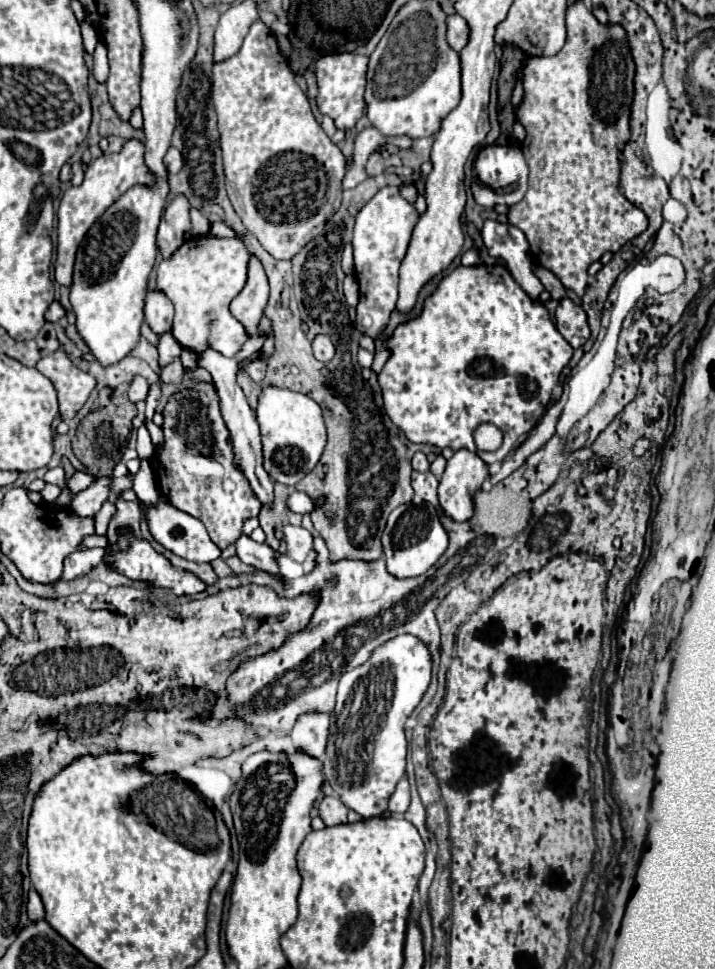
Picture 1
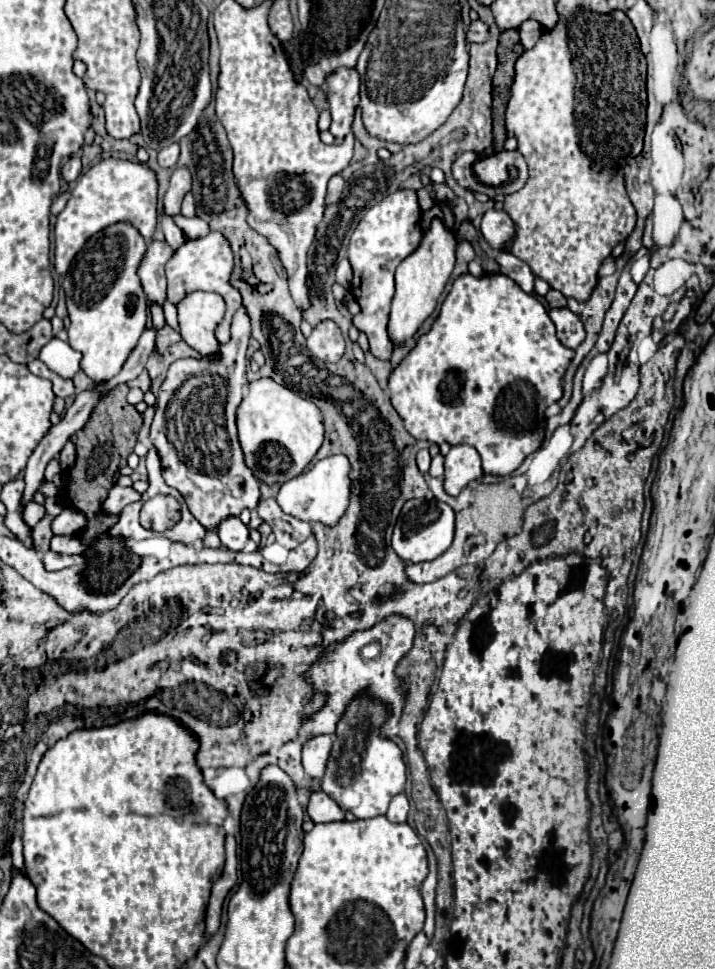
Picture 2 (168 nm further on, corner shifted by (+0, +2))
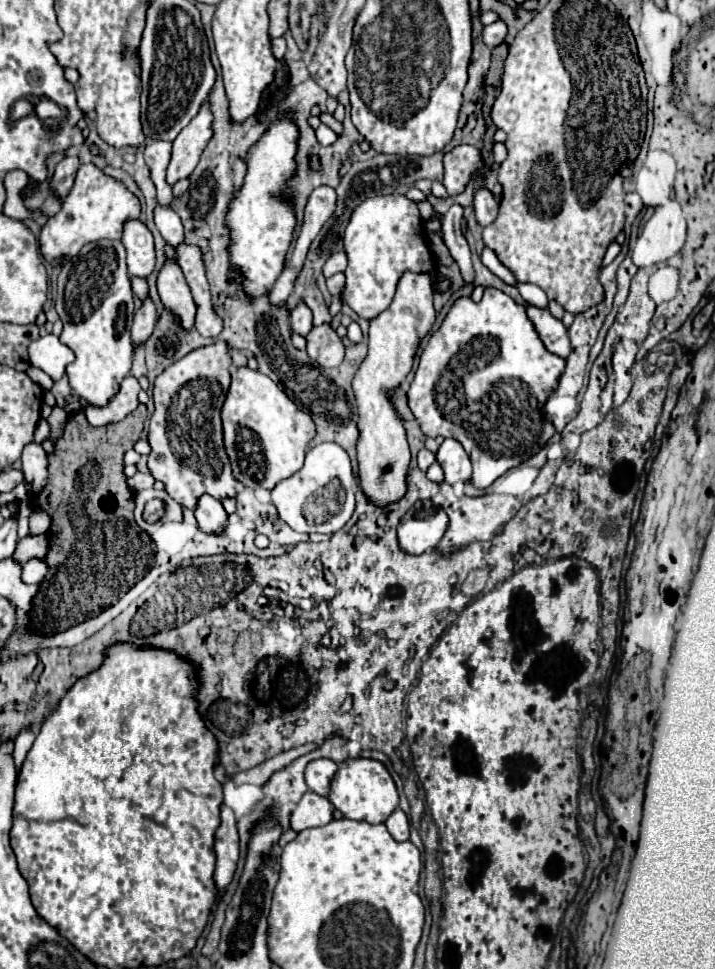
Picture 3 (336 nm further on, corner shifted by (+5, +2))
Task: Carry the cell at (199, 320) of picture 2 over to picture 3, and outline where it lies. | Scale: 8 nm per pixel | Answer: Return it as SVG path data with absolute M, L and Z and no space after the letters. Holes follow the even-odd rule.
M165 244L165 260L157 272L157 292L165 308L169 308L173 314L179 316L181 326L191 328L195 316L195 304L189 286L185 282L185 276L175 260L177 260L175 248L171 244Z

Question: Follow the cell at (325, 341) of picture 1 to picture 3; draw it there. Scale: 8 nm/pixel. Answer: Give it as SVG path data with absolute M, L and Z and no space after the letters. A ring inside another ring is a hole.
M327 324L315 326L307 336L307 354L323 368L335 368L343 362L345 346L333 328Z

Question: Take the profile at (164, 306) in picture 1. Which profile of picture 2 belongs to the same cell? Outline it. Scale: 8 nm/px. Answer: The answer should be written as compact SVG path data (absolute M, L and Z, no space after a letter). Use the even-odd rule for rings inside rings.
M148 242L146 256L138 268L138 276L142 280L142 288L146 292L148 304L164 306L166 302L166 276L164 266L172 258L174 250L166 242Z

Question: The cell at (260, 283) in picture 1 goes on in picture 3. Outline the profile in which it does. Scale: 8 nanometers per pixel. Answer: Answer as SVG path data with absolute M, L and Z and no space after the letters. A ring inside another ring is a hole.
M215 342L203 348L197 348L189 352L185 358L177 360L173 366L169 366L161 376L155 378L155 388L153 388L153 400L155 400L155 412L151 416L149 424L149 444L151 444L151 454L149 454L149 468L155 480L161 480L165 484L167 494L179 502L185 508L197 508L197 496L201 492L211 494L217 500L223 500L227 496L235 496L235 478L231 474L229 458L223 448L223 436L221 436L221 404L225 400L225 392L229 388L231 380L231 356L229 348L225 344Z

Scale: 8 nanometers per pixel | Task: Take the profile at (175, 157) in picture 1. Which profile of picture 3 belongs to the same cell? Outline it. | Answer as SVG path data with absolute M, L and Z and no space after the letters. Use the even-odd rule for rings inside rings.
M149 140L145 146L145 162L149 166L149 178L157 188L157 200L161 204L171 204L173 192L165 180L165 170L171 158L171 142Z

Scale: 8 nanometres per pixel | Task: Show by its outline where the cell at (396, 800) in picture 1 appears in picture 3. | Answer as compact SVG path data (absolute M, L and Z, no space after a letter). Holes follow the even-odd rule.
M397 808L397 810L387 818L385 826L387 826L389 834L391 834L397 842L409 840L409 820L407 820L407 816L405 816L403 810Z

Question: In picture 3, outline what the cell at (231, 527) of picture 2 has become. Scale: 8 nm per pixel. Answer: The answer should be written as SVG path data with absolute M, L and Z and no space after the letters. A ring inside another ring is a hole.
M203 494L195 508L195 518L201 530L205 532L219 532L227 522L227 512L219 500L209 494Z

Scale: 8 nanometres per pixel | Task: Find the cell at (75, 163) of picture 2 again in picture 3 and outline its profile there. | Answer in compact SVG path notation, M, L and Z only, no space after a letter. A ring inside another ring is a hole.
M65 156L53 170L53 176L49 180L49 188L51 192L59 198L65 200L65 196L71 192L73 182L75 182L75 174L79 168L79 158L77 156Z

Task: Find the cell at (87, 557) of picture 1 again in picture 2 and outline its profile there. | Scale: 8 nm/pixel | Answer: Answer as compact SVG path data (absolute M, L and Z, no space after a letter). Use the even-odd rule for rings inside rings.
M46 552L44 554L44 566L48 570L64 570L68 566L74 564L74 556L66 556L66 554L58 554L58 552Z

